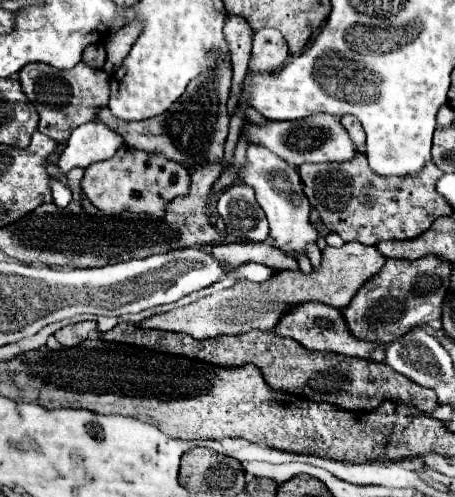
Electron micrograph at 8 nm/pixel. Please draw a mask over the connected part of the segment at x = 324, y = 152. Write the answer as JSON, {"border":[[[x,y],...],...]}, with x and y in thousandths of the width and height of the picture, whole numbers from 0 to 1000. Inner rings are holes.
{"border":[[[688,229],[670,241],[635,245],[587,245],[578,254],[538,249],[530,274],[543,282],[543,290],[591,298],[600,310],[609,310],[640,334],[662,334],[670,326],[758,326],[785,310],[785,298],[763,274],[763,262],[727,229]]]}

